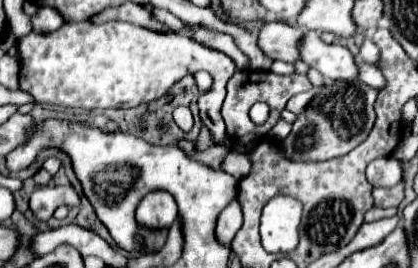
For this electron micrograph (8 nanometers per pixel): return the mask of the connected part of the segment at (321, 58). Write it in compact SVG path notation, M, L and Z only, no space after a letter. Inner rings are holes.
M305 32L301 40L301 60L333 82L359 78L353 54L341 44L325 44L315 32Z

